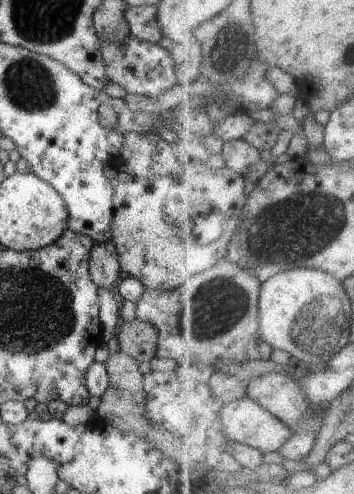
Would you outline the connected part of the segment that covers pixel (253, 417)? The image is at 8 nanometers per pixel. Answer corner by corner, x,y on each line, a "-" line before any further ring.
251,396
226,404
222,413
226,433
232,441
264,450
265,453
281,450
296,435
282,418

